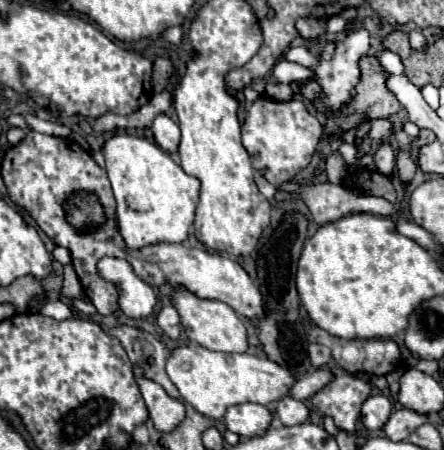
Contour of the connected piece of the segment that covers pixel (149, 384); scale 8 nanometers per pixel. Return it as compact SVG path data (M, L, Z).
M134 364L134 378L142 392L142 398L150 410L150 420L158 432L172 432L186 418L186 406L166 394L166 390L154 380L144 376L142 366Z

